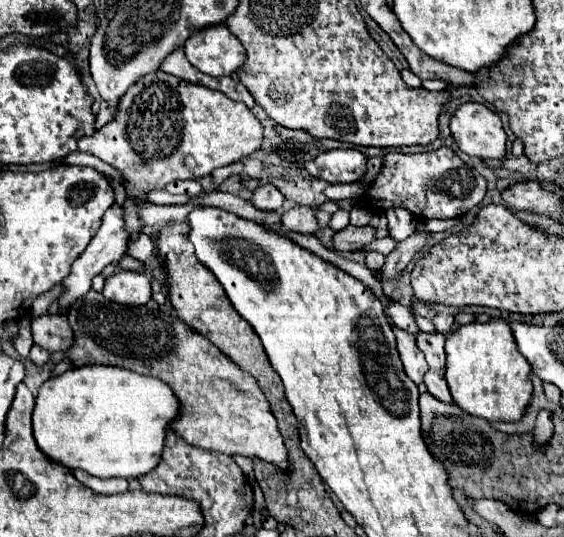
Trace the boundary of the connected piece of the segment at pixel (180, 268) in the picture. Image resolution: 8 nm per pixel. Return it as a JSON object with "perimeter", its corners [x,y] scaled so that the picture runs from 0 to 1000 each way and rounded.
{"perimeter":[[[332,412],[328,415],[300,415],[278,438],[278,464],[282,464],[285,479],[293,479],[293,493],[300,493],[300,531],[303,531],[300,561],[310,572],[314,590],[332,609],[346,613],[367,635],[374,635],[395,661],[402,661],[417,680],[424,680],[427,691],[452,702],[452,709],[459,713],[459,721],[463,721],[466,736],[473,739],[480,765],[495,788],[495,803],[505,818],[505,829],[512,829],[509,818],[530,821],[527,780],[520,777],[520,765],[512,762],[512,750],[505,747],[498,706],[477,680],[477,669],[470,665],[470,650],[466,650],[459,628],[449,620],[449,609],[413,575],[413,568],[406,568],[406,557],[399,553],[399,542],[392,538],[392,527],[378,516],[378,508],[371,508],[371,501],[363,501],[349,486],[349,479],[342,471],[342,456],[335,456],[335,449],[328,449],[328,419],[332,419]]]}

